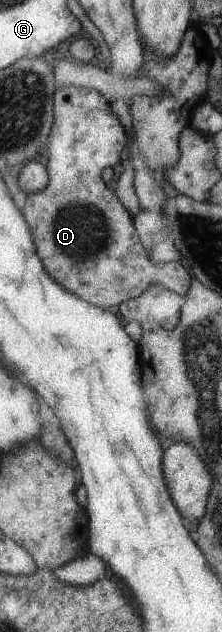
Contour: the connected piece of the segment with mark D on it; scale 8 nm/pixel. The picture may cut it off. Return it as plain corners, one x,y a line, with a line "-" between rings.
62,87
55,92
55,120
50,145
47,147
47,168
50,183
44,191
27,193
23,214
34,234
38,255
46,266
46,271
64,287
102,309
110,305
119,305
144,295
148,287
162,285
178,295
186,295
190,291
192,272
180,263
172,261
164,265
152,263
146,246
142,243
134,217
121,196
108,189
103,173
106,167
118,165
125,158
126,147
129,146
129,135
114,115
110,101
104,93
86,87

